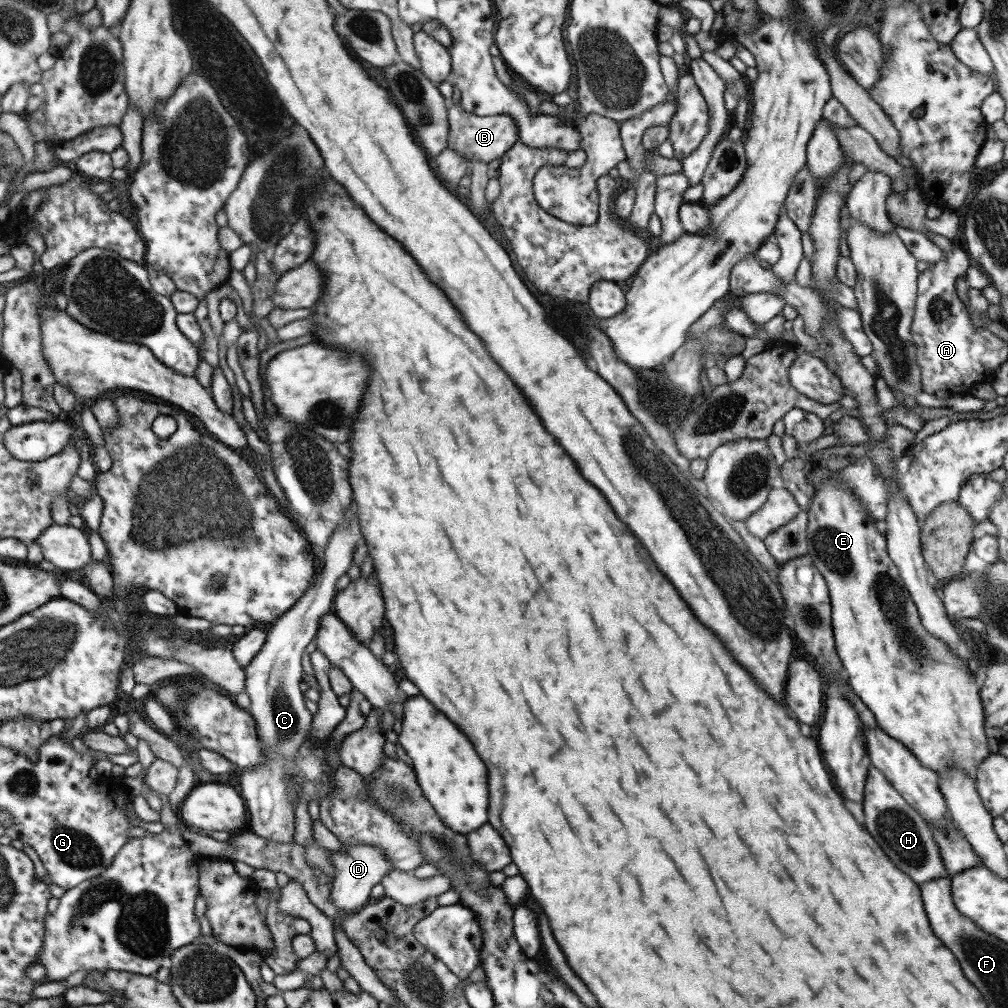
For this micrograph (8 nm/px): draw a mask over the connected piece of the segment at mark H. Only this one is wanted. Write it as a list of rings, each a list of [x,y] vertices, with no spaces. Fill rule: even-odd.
[[[870,766],[863,790],[865,790],[863,792],[865,830],[873,836],[873,840],[879,844],[885,856],[917,884],[946,876],[943,860],[939,858],[937,842],[932,840],[927,822],[903,800],[883,773]]]

